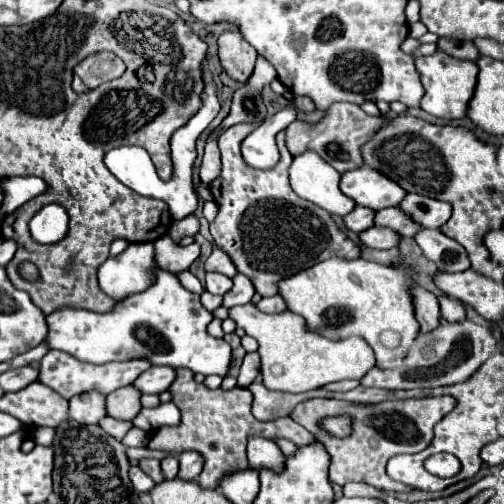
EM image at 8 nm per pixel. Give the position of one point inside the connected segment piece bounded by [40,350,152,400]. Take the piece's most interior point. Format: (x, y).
(65, 374)

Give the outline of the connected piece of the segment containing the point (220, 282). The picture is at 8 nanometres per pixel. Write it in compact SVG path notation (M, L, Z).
M208 272L206 274L206 284L204 284L206 292L210 294L226 294L230 288L232 288L232 280L222 276L222 274L216 274L216 272Z

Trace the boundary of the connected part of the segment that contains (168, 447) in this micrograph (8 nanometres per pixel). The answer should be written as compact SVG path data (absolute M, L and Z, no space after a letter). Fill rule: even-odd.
M186 368L176 370L176 378L170 384L172 400L180 400L182 422L176 428L160 428L152 434L147 447L168 452L170 455L198 450L204 456L204 466L199 475L199 484L204 489L216 489L220 480L234 471L244 470L248 466L247 442L250 436L258 434L268 440L286 438L296 446L310 446L318 440L300 424L290 418L278 418L272 422L258 422L250 412L252 394L248 388L232 388L232 390L208 390L202 384L194 382L194 374Z

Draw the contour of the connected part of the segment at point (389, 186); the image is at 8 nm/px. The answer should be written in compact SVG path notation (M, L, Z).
M362 166L358 170L350 170L340 178L342 194L350 196L356 206L366 206L370 210L382 210L396 206L404 198L404 190L388 180L384 174Z

